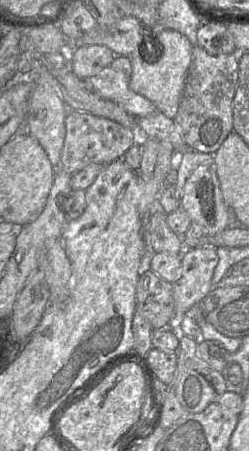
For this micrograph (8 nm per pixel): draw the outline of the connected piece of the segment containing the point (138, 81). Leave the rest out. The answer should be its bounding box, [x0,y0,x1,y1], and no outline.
[123,27,193,119]

